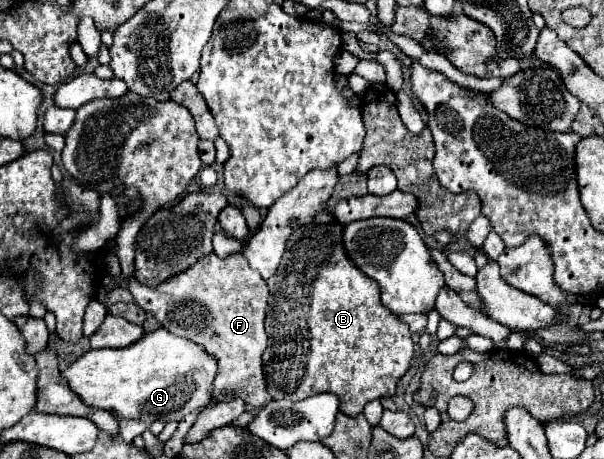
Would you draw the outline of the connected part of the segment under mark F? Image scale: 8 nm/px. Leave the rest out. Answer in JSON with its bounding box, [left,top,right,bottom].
[100,253,272,407]

